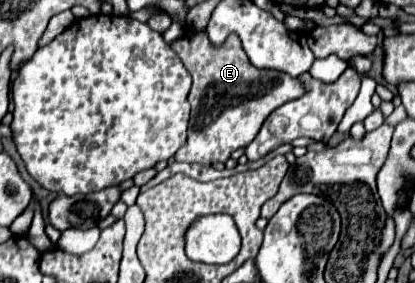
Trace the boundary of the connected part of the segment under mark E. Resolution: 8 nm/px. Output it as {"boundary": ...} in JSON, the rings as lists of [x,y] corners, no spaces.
{"boundary":[[[189,29],[185,37],[175,41],[171,47],[193,77],[193,87],[189,93],[191,129],[187,143],[179,149],[175,161],[189,161],[201,165],[211,165],[215,161],[225,163],[235,149],[247,147],[255,139],[271,111],[305,93],[305,87],[299,79],[293,79],[281,71],[253,67],[247,55],[241,53],[243,49],[235,35],[229,37],[227,45],[215,49],[213,45],[209,45],[205,31],[193,33]]]}

